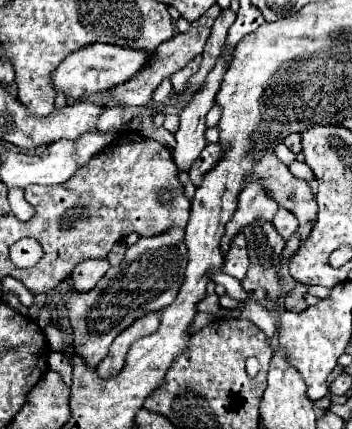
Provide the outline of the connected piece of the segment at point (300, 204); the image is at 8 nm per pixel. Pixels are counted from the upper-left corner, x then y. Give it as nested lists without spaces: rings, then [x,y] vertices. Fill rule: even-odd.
[[[276,154],[262,156],[254,164],[252,174],[248,174],[248,178],[244,180],[242,188],[250,180],[260,180],[262,188],[266,190],[266,194],[270,198],[284,200],[284,206],[298,218],[300,230],[306,238],[308,232],[312,230],[312,222],[316,220],[316,200],[314,200],[308,184],[304,180],[292,176],[292,172],[286,168],[286,164],[282,164],[276,158]]]

